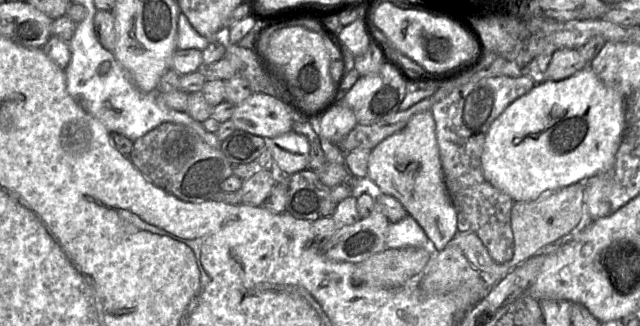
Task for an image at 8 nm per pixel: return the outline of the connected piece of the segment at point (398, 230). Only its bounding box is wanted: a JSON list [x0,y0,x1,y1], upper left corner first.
[386,215,431,248]

